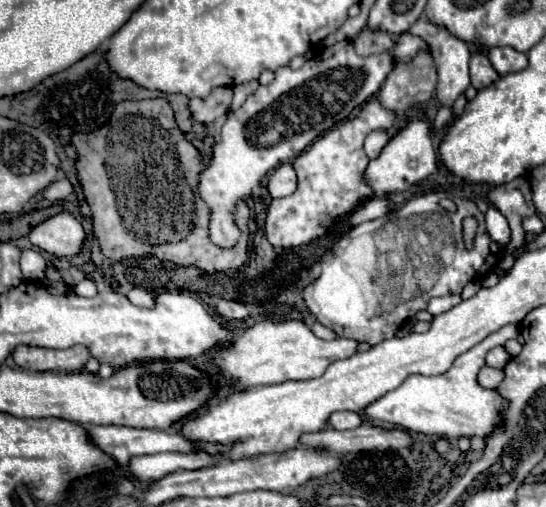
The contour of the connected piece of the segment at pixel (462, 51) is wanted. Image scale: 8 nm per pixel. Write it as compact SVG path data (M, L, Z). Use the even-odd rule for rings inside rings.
M423 16L407 30L409 34L415 34L415 36L421 36L429 46L431 46L431 56L435 60L435 66L437 66L437 74L439 74L439 82L437 82L437 100L441 106L453 106L453 102L457 100L459 94L463 94L469 86L469 58L471 58L471 52L469 52L469 46L451 36L445 28L439 28L431 22L427 22Z

